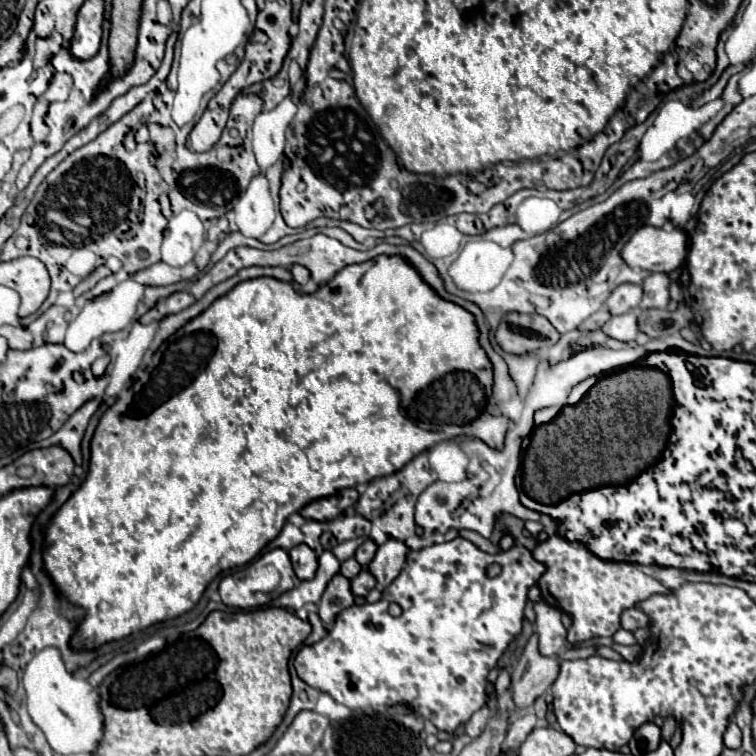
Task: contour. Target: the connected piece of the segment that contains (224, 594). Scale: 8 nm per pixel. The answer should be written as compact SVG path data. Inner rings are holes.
M272 549L268 553L264 553L262 557L258 557L256 561L240 567L238 571L226 575L220 581L220 597L222 603L228 607L236 607L236 609L256 609L262 605L268 605L272 599L276 599L278 595L290 591L294 587L294 571L292 571L292 563L290 557L284 549Z

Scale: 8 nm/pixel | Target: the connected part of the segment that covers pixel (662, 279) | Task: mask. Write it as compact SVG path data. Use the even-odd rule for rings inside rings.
M652 273L650 277L646 277L642 281L642 289L644 289L644 297L640 307L642 309L650 309L650 307L658 307L664 309L670 301L670 275L668 273Z

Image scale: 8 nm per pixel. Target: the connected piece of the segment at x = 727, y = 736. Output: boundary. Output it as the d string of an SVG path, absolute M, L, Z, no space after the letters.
M730 721L728 729L726 729L726 733L724 733L724 743L726 743L726 747L730 747L730 749L738 749L740 743L742 743L742 733L740 733L740 729L738 729L738 725L736 725L734 721Z

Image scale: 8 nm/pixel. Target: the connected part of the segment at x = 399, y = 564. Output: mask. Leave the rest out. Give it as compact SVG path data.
M392 537L378 547L376 557L368 565L368 571L376 577L378 585L388 587L388 583L392 583L392 579L396 579L396 575L400 575L404 563L406 563L406 551L408 551L408 547L402 541L392 539Z

